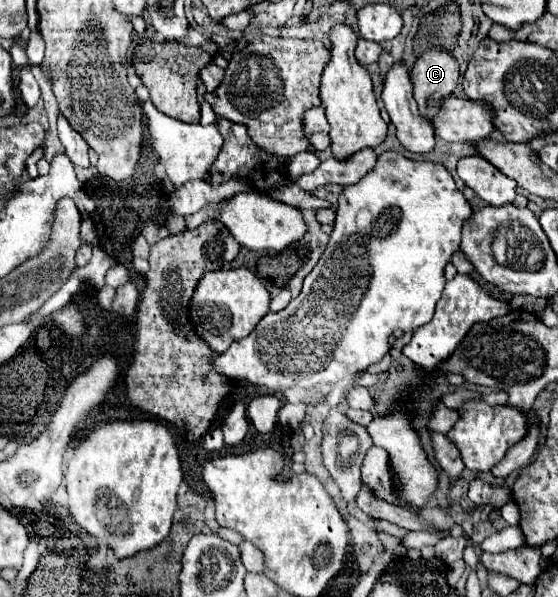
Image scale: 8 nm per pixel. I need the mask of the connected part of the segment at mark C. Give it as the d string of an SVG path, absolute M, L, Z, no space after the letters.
M425 52L411 70L411 82L415 86L413 96L419 106L419 114L425 120L433 120L445 98L449 98L459 82L459 66L447 52Z

